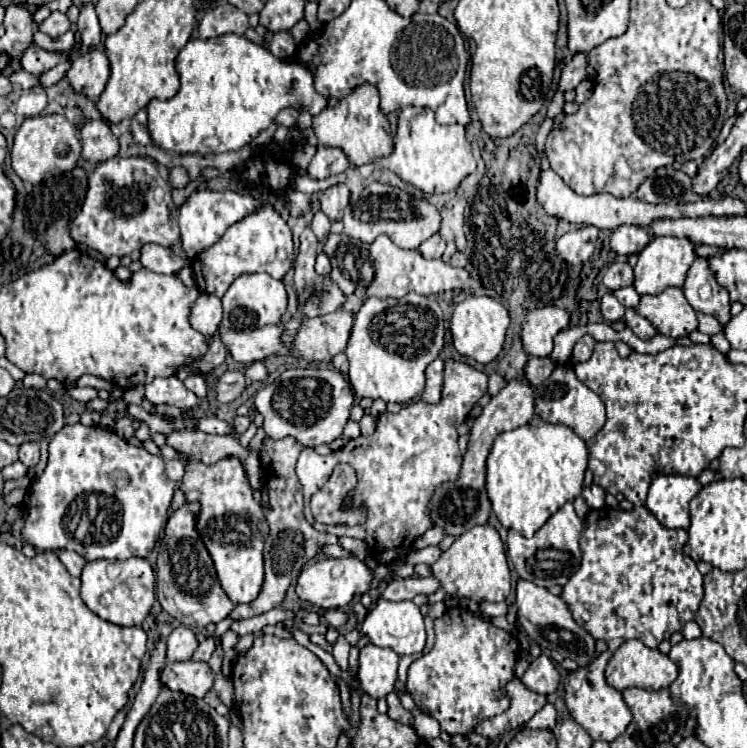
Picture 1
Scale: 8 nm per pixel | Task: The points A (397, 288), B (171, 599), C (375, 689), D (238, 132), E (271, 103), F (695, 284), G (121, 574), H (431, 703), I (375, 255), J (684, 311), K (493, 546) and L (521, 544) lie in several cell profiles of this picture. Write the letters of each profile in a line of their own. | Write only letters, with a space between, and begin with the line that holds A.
A I
B
C
D E
F
G
H
J
K
L

